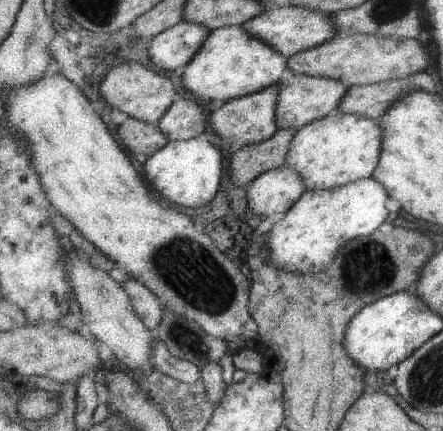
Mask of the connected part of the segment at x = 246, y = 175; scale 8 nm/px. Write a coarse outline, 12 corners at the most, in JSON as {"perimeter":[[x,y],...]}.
{"perimeter":[[298,129],[250,142],[231,158],[233,184],[244,187],[287,162]]}

